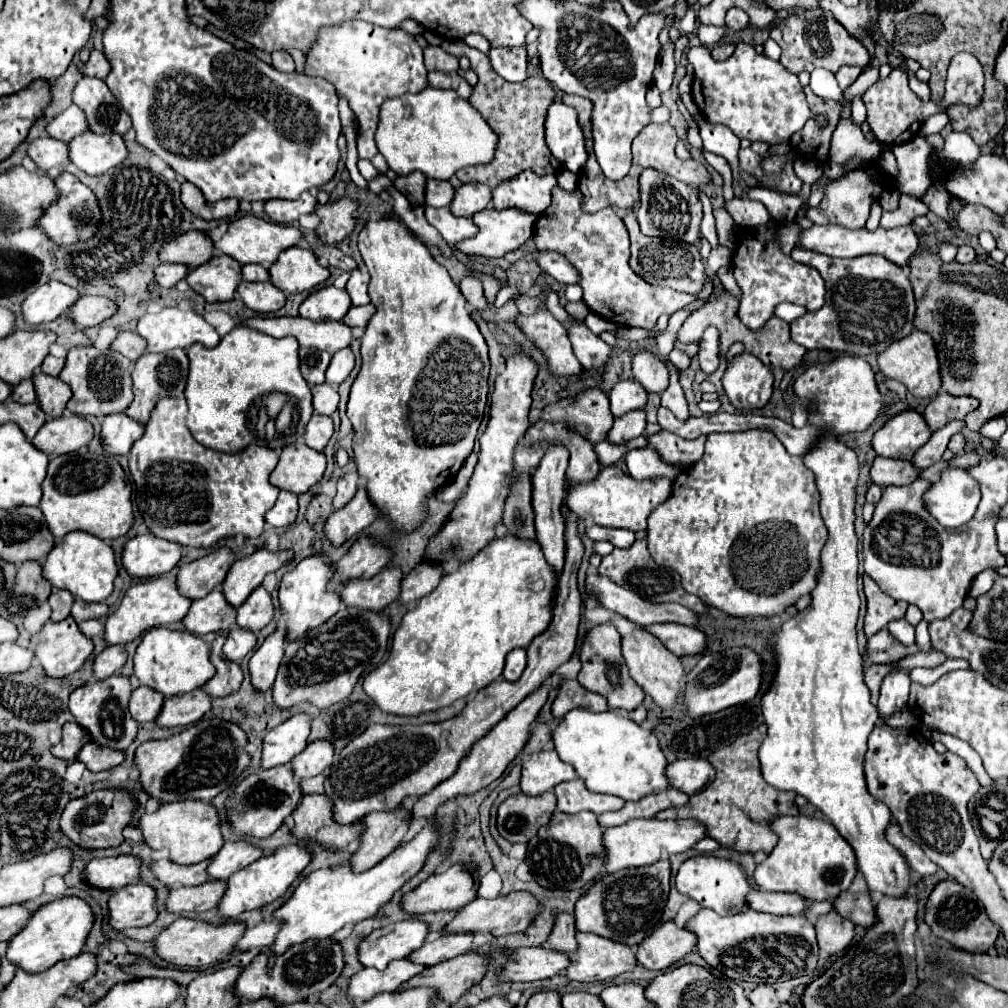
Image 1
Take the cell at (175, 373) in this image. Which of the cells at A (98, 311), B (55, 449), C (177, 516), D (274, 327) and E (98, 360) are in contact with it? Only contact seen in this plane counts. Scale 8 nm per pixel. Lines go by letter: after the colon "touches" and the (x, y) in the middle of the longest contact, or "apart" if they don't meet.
A: apart
B: apart
C: touches (156, 404)
D: apart
E: touches (131, 388)

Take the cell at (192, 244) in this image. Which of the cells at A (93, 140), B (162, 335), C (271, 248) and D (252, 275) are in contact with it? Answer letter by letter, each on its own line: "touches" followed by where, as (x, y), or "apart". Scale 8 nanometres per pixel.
A: apart
B: apart
C: touches (210, 241)
D: apart

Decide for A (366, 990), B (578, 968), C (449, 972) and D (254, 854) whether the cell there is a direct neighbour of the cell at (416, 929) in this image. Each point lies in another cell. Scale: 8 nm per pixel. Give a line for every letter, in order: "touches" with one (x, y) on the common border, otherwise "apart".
A: touches (386, 966)
B: apart
C: apart
D: apart

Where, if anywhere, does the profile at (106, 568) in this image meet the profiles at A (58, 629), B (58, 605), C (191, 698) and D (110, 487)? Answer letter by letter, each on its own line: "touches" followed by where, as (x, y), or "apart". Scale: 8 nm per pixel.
A: apart
B: touches (67, 590)
C: apart
D: touches (83, 531)

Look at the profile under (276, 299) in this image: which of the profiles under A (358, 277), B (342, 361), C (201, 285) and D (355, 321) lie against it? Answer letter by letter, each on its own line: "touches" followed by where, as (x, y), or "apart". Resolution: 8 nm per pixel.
A: apart
B: apart
C: touches (236, 289)
D: apart

